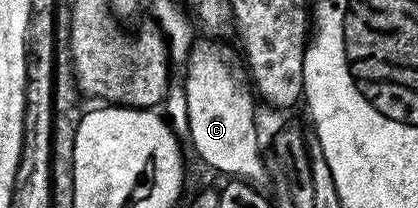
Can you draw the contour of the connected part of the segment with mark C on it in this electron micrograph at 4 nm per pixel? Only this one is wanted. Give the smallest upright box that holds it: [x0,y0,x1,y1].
[182,36,272,191]

